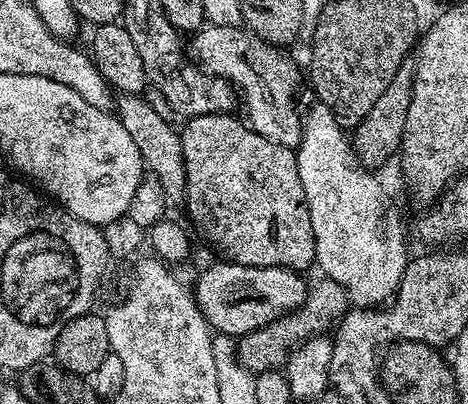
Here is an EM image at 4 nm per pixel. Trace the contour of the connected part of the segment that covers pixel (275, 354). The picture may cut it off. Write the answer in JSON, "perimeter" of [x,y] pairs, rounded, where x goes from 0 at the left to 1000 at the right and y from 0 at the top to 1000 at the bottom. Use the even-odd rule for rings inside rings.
{"perimeter":[[[692,686],[679,693],[671,710],[667,703],[658,713],[645,760],[504,842],[506,889],[517,908],[541,921],[543,931],[553,931],[564,918],[607,911],[628,859],[650,849],[654,839],[667,839],[673,829],[701,822],[737,772],[748,767],[746,728],[722,700]]]}

